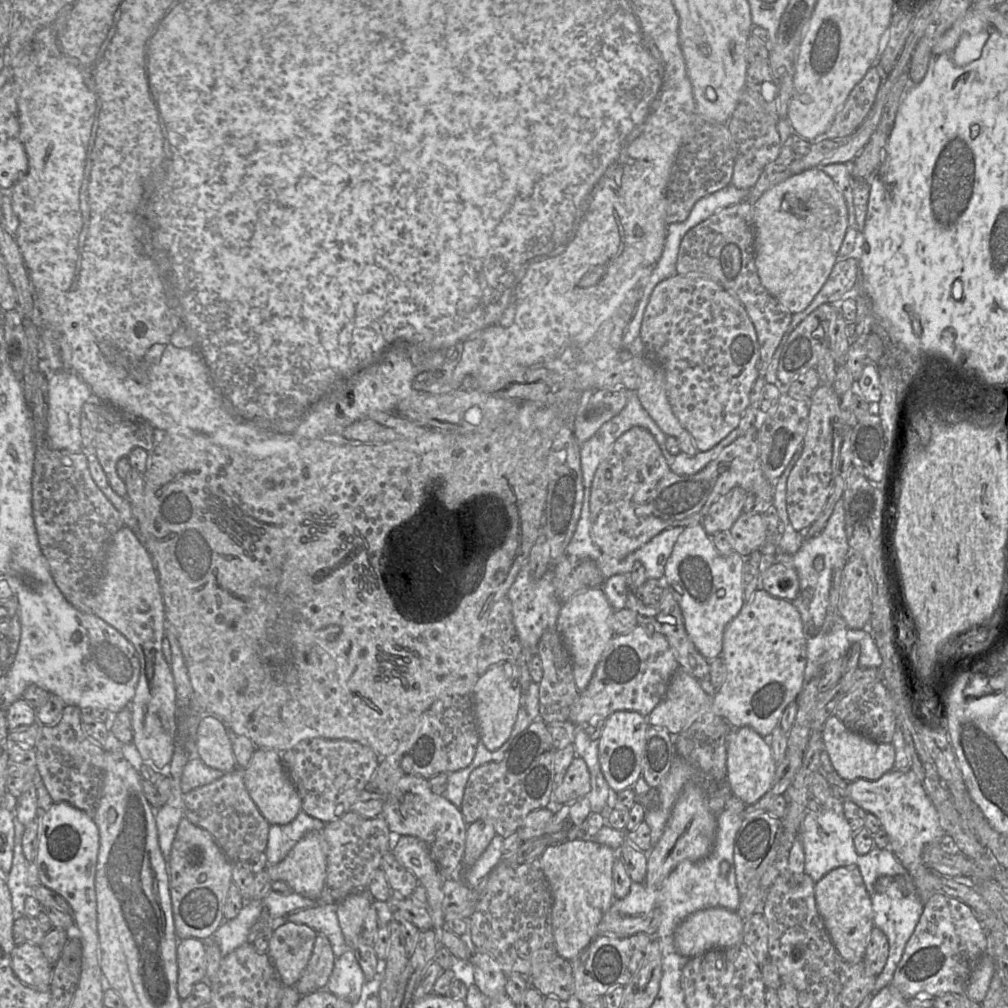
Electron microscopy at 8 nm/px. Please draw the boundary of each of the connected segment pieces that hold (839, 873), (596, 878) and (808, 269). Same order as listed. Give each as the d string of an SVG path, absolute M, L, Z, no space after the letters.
M857 866L838 867L815 885L815 901L825 929L839 955L848 963L864 959L869 936L874 927L871 897Z
M582 839L551 845L541 854L553 898L552 930L558 956L571 961L597 936L598 925L614 902L612 869L617 857L609 846Z
M810 168L801 173L795 174L786 180L776 184L766 191L758 200L753 203L754 237L755 237L755 265L759 278L765 289L776 298L779 303L785 307L791 314L799 313L805 310L814 297L820 291L828 279L833 266L838 258L838 251L846 233L848 225L848 209L845 198L832 178L823 172L820 168Z

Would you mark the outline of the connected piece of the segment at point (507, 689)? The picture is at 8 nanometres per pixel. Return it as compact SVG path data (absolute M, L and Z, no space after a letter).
M498 662L490 666L476 682L472 697L480 741L489 751L495 751L509 738L521 706L519 669L516 662Z

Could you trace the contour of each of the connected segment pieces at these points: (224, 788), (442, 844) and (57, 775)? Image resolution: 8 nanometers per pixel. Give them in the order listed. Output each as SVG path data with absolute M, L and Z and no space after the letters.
M236 768L209 784L185 793L183 804L184 817L207 830L232 864L245 862L265 851L271 824L250 797L241 769Z
M404 775L382 795L382 817L392 834L411 835L424 841L443 879L454 877L456 870L461 867L468 826L460 809L443 795L435 794L429 780L418 775Z
M66 705L56 726L41 726L36 750L36 768L54 803L67 802L94 819L104 778L105 750L92 741L81 724L82 710Z

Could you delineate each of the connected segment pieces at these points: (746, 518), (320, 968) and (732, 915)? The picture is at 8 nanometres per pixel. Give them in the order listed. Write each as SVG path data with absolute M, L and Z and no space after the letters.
M742 513L729 530L733 551L748 557L766 539L766 527L760 514Z
M317 934L310 959L293 986L301 997L325 989L335 959L329 939L323 934Z
M722 907L698 910L675 930L675 946L680 955L692 958L712 948L743 943L744 921L736 911Z

